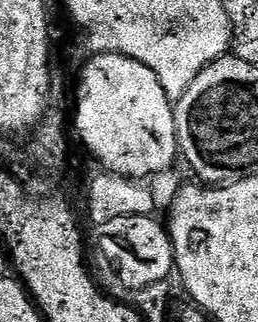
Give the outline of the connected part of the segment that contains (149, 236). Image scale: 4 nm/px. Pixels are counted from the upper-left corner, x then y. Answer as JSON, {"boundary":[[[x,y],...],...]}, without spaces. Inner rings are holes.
{"boundary":[[[155,216],[113,218],[110,222],[98,225],[94,231],[100,254],[115,267],[120,282],[130,290],[153,286],[154,283],[167,280],[170,272],[172,275],[176,271],[171,233],[162,219]]]}

